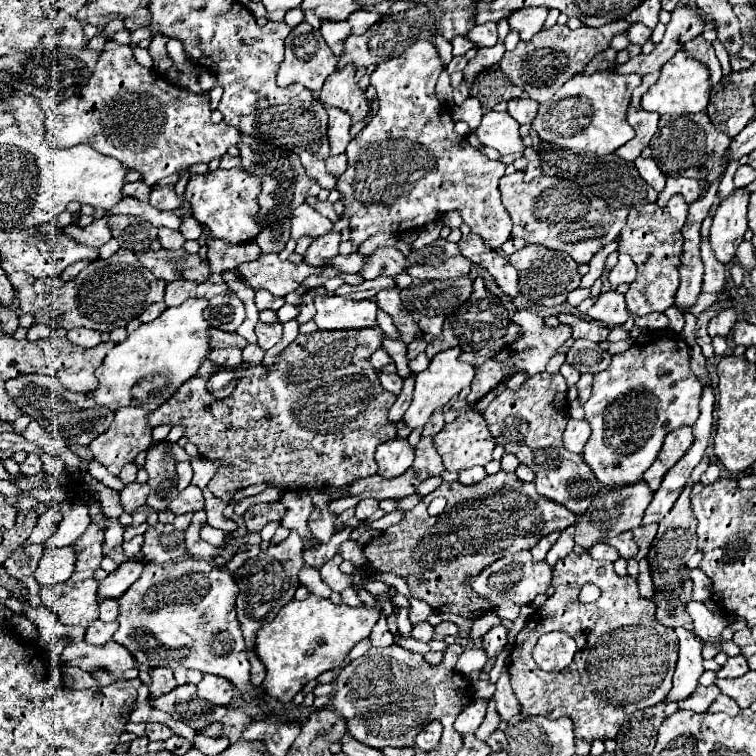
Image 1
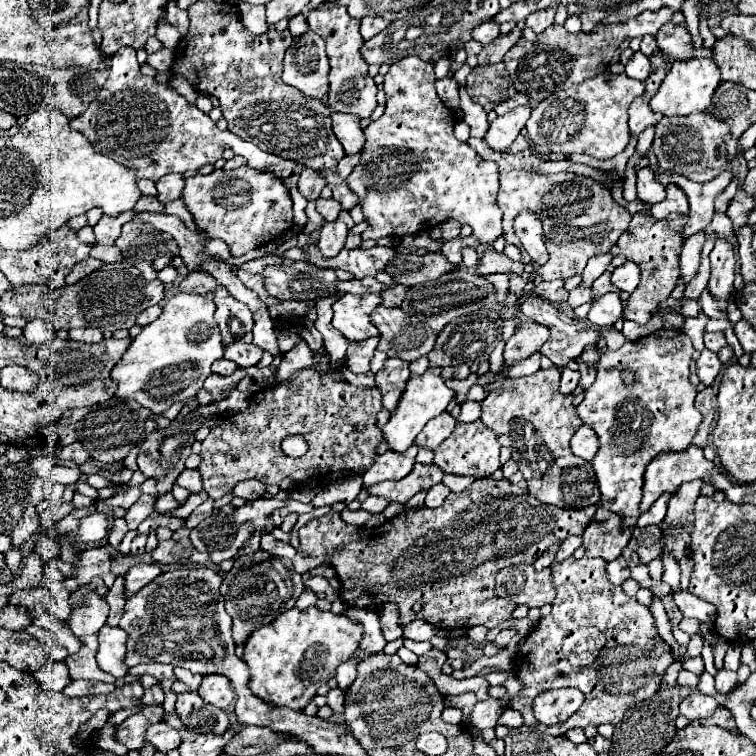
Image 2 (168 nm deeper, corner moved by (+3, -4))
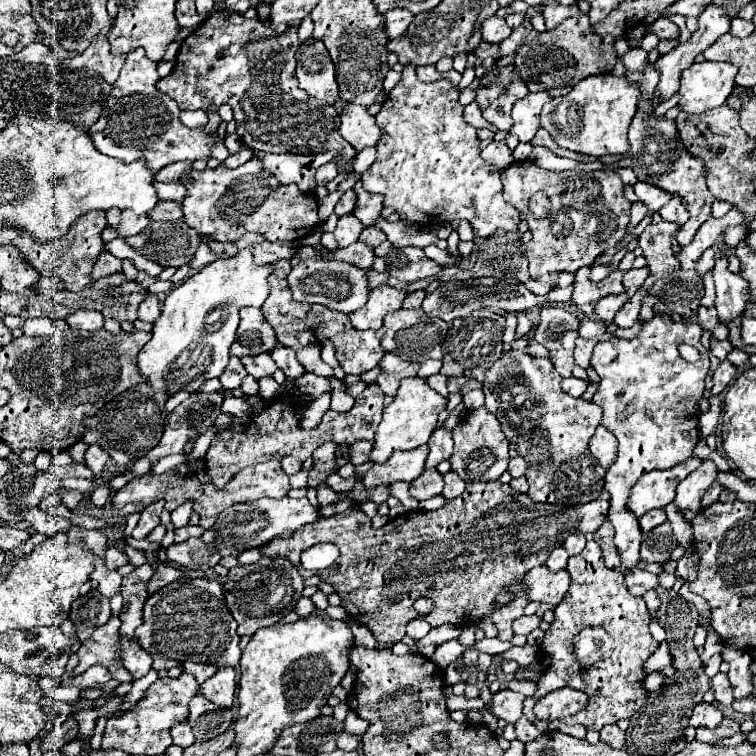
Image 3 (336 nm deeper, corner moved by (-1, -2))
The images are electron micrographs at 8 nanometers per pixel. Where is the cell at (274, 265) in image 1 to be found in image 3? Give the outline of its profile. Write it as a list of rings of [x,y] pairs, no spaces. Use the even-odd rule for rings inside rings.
[[[314,257],[300,261],[292,273],[288,275],[288,283],[292,287],[294,299],[300,303],[320,303],[326,305],[332,311],[340,313],[352,313],[360,307],[366,305],[368,295],[370,295],[370,285],[368,285],[368,269],[360,269],[350,263],[334,261],[334,259],[324,259],[324,257]]]

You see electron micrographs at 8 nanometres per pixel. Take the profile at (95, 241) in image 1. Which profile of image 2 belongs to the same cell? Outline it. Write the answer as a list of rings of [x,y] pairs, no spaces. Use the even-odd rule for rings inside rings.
[[[134,211],[120,213],[118,217],[102,215],[102,219],[94,225],[94,235],[96,235],[96,245],[114,245],[116,237],[120,235],[120,227],[132,219]]]

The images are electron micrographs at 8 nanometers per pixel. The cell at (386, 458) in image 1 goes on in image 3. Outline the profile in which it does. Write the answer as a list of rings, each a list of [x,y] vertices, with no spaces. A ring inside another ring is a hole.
[[[420,445],[410,451],[394,451],[386,463],[374,463],[362,483],[368,489],[380,483],[396,483],[396,481],[414,481],[422,471],[428,455],[428,445]]]

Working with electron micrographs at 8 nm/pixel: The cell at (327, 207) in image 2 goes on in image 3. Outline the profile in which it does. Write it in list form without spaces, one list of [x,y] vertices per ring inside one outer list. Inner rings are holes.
[[[350,189],[350,191],[346,191],[344,195],[342,195],[342,199],[338,201],[338,205],[336,205],[336,215],[346,215],[346,213],[352,213],[354,211],[354,207],[356,207],[356,193]]]

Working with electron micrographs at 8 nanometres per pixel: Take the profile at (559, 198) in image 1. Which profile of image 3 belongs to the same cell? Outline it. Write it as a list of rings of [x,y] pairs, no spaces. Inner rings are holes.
[[[518,161],[512,163],[508,169],[502,171],[502,185],[504,185],[504,199],[512,203],[518,211],[520,217],[528,219],[530,231],[532,231],[532,241],[528,243],[528,261],[530,261],[530,277],[538,281],[556,281],[560,271],[570,271],[576,273],[584,265],[592,265],[598,255],[602,255],[606,249],[618,245],[622,237],[626,235],[626,225],[630,221],[630,201],[624,197],[624,183],[620,175],[612,169],[606,171],[546,171],[534,163]],[[542,191],[548,195],[552,201],[552,209],[544,219],[536,219],[530,209],[528,201],[530,197]]]

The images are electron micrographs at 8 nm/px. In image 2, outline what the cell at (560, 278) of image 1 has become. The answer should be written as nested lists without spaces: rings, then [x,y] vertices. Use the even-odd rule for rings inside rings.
[[[562,279],[540,281],[532,287],[532,293],[544,301],[550,301],[550,303],[566,303],[568,301],[568,291],[564,289]]]

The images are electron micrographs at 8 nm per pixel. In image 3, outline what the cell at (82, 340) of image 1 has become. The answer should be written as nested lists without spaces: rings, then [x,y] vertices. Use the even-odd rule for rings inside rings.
[[[80,309],[80,311],[72,313],[72,315],[68,315],[66,323],[68,323],[72,329],[98,331],[98,329],[102,329],[104,317],[100,315],[100,311],[88,311],[88,309]]]

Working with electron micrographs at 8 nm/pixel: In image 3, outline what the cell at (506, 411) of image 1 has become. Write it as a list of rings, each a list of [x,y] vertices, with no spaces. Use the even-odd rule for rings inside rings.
[[[508,351],[486,371],[484,405],[496,415],[502,433],[528,463],[528,497],[536,503],[584,505],[604,489],[606,469],[588,451],[588,441],[600,425],[602,411],[592,401],[564,395],[560,381],[562,377],[550,359],[530,357],[524,351]]]

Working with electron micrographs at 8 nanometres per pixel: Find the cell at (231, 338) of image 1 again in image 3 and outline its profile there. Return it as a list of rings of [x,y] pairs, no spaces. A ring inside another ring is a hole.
[[[262,353],[256,357],[242,357],[242,365],[256,381],[260,381],[262,377],[272,377],[274,371],[278,369],[276,363],[272,363],[270,353]]]

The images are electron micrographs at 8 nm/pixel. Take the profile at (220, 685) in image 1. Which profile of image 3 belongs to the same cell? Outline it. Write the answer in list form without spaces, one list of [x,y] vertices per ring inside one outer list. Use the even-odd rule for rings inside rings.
[[[232,667],[218,669],[216,675],[202,683],[202,695],[218,707],[232,707],[236,695],[236,673]]]

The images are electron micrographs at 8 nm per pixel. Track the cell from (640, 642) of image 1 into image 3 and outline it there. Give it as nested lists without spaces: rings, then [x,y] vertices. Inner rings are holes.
[[[590,539],[582,553],[570,557],[566,571],[570,573],[570,589],[562,603],[554,609],[556,619],[540,645],[548,659],[546,671],[538,681],[538,691],[524,707],[524,715],[538,725],[540,731],[550,731],[548,721],[534,719],[532,707],[546,693],[558,687],[572,687],[588,695],[588,705],[584,711],[568,717],[566,723],[582,723],[586,729],[600,731],[608,723],[632,717],[646,703],[646,673],[642,671],[642,665],[658,649],[658,643],[652,639],[648,629],[650,613],[644,599],[628,593],[624,575],[618,569],[608,569],[604,565],[602,551],[596,541]],[[576,623],[594,625],[584,627],[584,631],[576,635]]]

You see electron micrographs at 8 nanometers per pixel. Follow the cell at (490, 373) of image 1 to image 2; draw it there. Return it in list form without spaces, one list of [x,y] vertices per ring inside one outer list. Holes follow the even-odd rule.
[[[464,401],[458,421],[476,421],[480,417],[480,405],[476,401]]]

